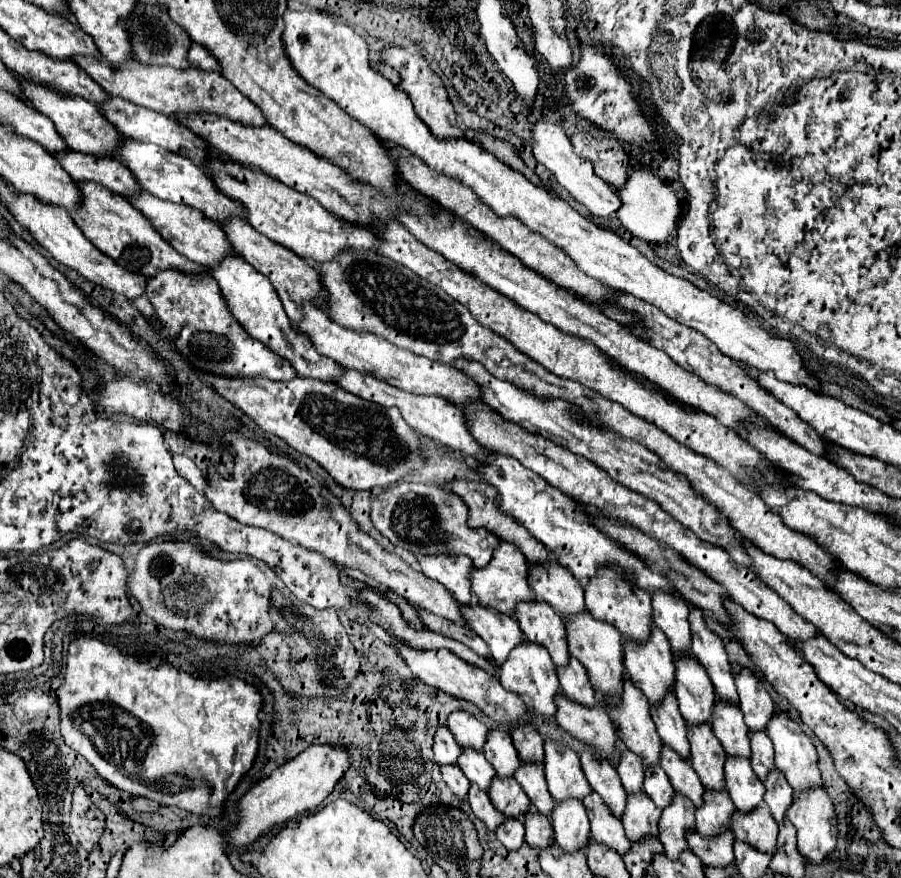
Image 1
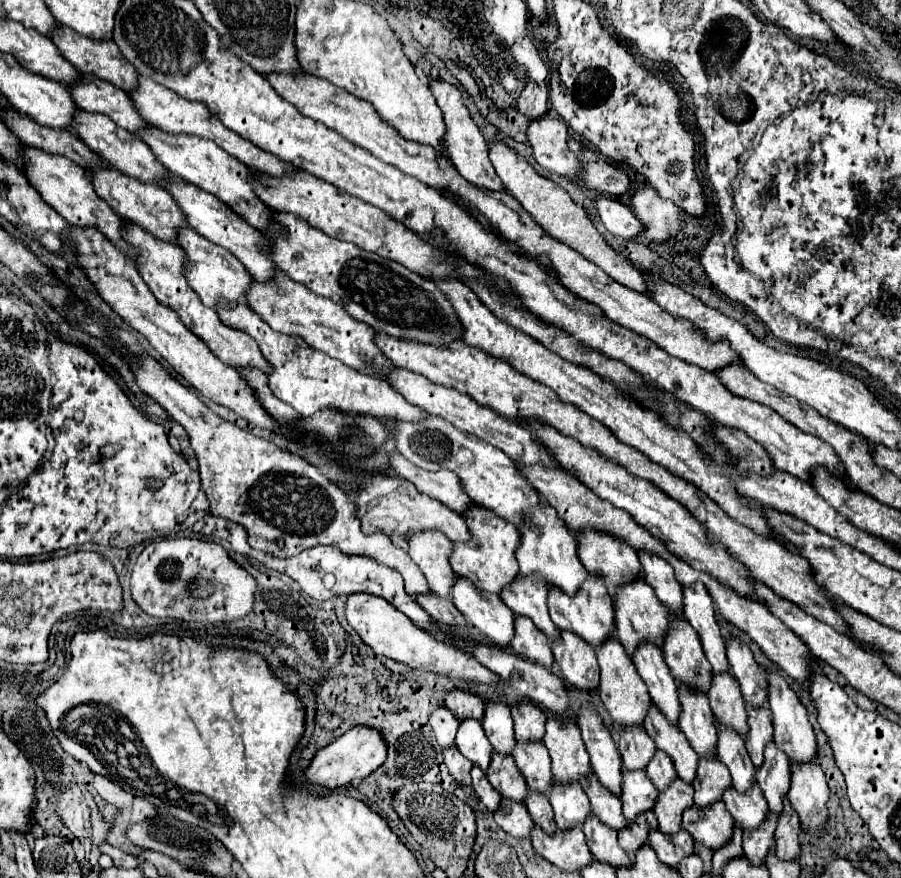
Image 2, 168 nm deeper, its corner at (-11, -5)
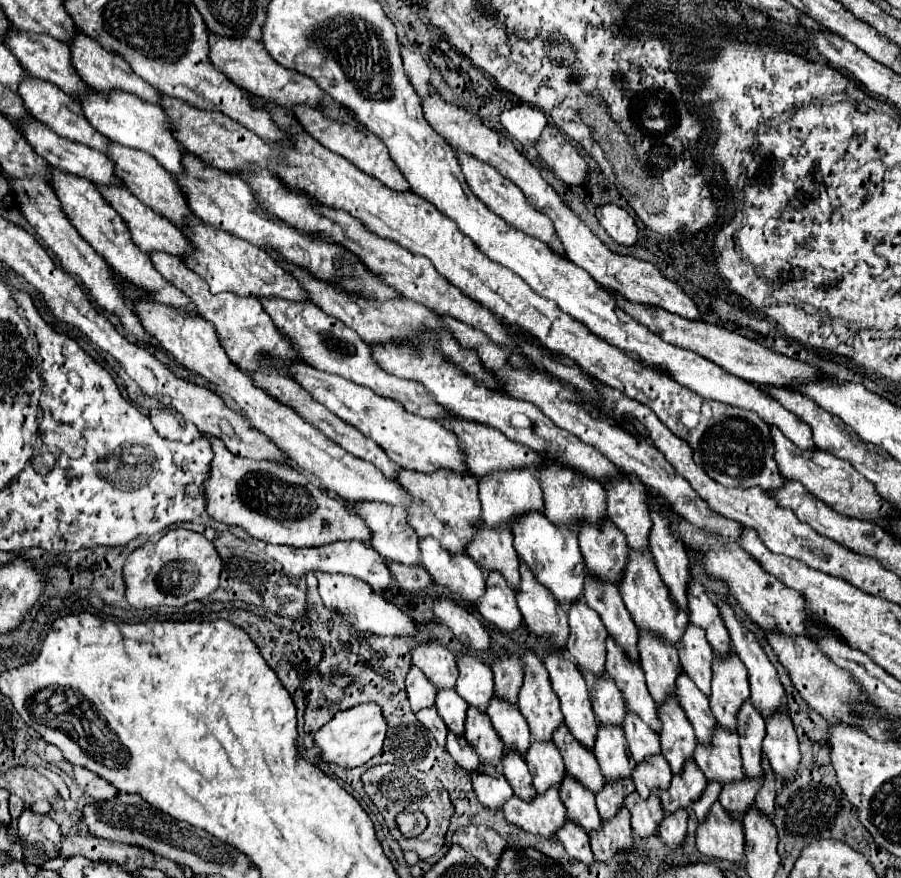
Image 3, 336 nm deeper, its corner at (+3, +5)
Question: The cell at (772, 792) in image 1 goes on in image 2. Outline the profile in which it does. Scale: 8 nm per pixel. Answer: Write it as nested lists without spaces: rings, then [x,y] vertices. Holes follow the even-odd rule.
[[[770,743],[766,747],[764,753],[764,763],[762,767],[758,767],[758,787],[762,789],[768,807],[772,813],[778,813],[784,809],[784,797],[788,795],[788,787],[790,787],[790,765],[788,759],[782,751],[776,749],[774,743]]]

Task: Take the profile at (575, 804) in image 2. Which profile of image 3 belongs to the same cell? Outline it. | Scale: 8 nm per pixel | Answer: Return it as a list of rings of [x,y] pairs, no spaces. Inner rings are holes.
[[[534,741],[530,745],[530,751],[526,751],[524,759],[538,793],[544,793],[552,785],[558,787],[560,781],[564,779],[564,771],[566,771],[564,761],[562,755],[558,753],[558,747],[552,741],[548,743]]]

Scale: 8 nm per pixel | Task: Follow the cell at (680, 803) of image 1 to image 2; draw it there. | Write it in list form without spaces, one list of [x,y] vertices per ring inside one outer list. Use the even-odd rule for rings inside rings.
[[[676,779],[666,791],[658,795],[654,813],[660,823],[660,831],[664,835],[674,835],[682,829],[682,813],[694,805],[694,787]]]

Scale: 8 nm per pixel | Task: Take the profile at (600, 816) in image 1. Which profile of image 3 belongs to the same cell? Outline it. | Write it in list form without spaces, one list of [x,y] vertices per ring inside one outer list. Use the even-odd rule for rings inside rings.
[[[564,723],[554,731],[552,741],[556,743],[556,747],[560,749],[564,757],[566,771],[572,777],[576,777],[580,783],[584,783],[590,791],[594,793],[600,791],[604,781],[602,781],[602,771],[598,769],[598,761],[594,753],[586,749],[580,741],[576,741]]]

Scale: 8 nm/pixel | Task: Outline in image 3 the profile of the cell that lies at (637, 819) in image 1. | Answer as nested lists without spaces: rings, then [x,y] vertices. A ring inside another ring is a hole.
[[[598,723],[598,733],[594,741],[594,755],[600,763],[606,781],[618,781],[630,777],[636,761],[630,757],[626,737],[622,729],[610,729],[610,725]]]

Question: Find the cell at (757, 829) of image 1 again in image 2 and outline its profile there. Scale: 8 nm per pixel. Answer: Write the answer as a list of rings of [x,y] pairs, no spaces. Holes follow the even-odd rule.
[[[754,785],[746,793],[738,793],[734,787],[728,789],[724,793],[724,805],[742,829],[760,827],[770,813],[768,803],[764,803],[764,795],[758,785]]]

